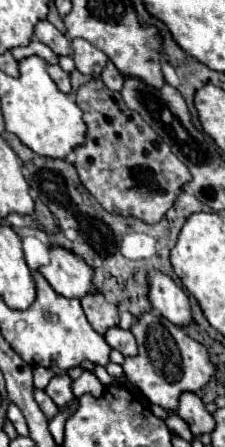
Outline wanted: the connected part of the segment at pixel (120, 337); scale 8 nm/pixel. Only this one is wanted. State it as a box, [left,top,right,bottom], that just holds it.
[104,326,136,356]

